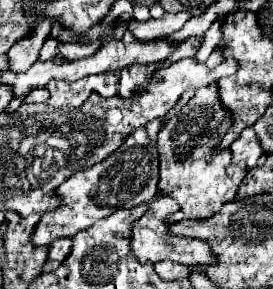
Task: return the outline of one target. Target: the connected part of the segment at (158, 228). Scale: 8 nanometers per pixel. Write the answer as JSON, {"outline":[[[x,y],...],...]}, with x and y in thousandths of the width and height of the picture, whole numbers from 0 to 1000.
{"outline":[[[586,682],[586,689],[557,696],[542,744],[527,744],[527,758],[498,765],[498,785],[491,785],[484,875],[498,882],[498,896],[513,896],[520,910],[535,910],[535,903],[579,910],[579,903],[623,896],[637,910],[667,910],[667,917],[689,917],[689,924],[703,924],[703,917],[784,917],[791,882],[784,882],[762,834],[718,834],[718,827],[696,827],[696,820],[659,820],[659,813],[630,813],[615,799],[615,785],[623,785],[615,751],[645,730],[659,730],[659,709],[630,682]]]}

